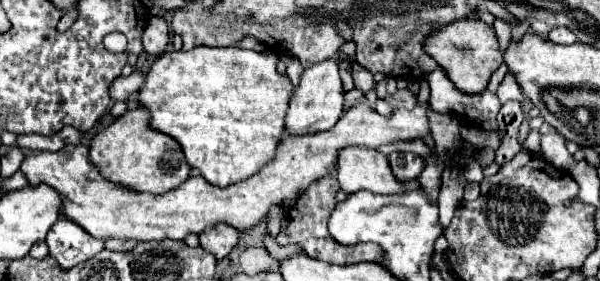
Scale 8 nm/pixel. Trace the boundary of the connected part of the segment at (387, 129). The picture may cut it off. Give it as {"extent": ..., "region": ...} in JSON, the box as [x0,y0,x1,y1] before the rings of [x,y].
{"extent":[20,103,428,241],"region":[[[356,103],[352,109],[344,111],[340,121],[330,131],[302,137],[282,135],[276,157],[250,179],[244,179],[224,189],[216,189],[210,187],[210,183],[206,183],[202,177],[190,177],[166,195],[132,193],[124,187],[114,187],[112,183],[106,183],[106,179],[102,179],[98,171],[94,171],[94,165],[88,161],[88,147],[84,145],[78,145],[72,155],[64,149],[56,153],[32,153],[24,157],[20,171],[28,179],[28,185],[36,187],[44,183],[56,189],[62,199],[60,213],[96,239],[114,237],[134,241],[162,241],[168,237],[172,241],[180,241],[186,235],[202,233],[206,227],[216,223],[226,223],[242,231],[258,225],[260,221],[264,221],[268,209],[272,209],[272,203],[282,205],[286,199],[292,199],[298,193],[306,191],[312,181],[330,175],[336,169],[338,151],[346,145],[378,149],[386,143],[414,141],[428,133],[428,117],[424,115],[422,107],[416,107],[414,111],[398,109],[390,119],[384,119],[368,105]]]}

